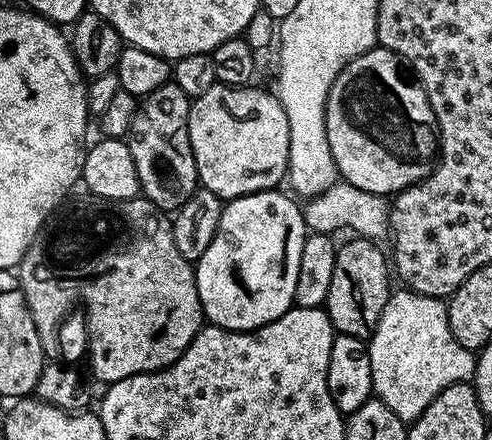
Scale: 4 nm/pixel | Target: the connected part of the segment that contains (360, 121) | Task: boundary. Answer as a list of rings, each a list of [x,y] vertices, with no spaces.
[[[376,48],[354,58],[337,76],[333,88],[329,92],[327,111],[325,112],[325,132],[329,136],[329,152],[333,152],[333,160],[339,169],[340,179],[351,186],[361,188],[365,192],[373,192],[380,196],[394,196],[406,186],[421,182],[431,173],[439,153],[439,126],[435,123],[435,113],[429,104],[423,85],[409,73],[408,67],[391,50]]]

